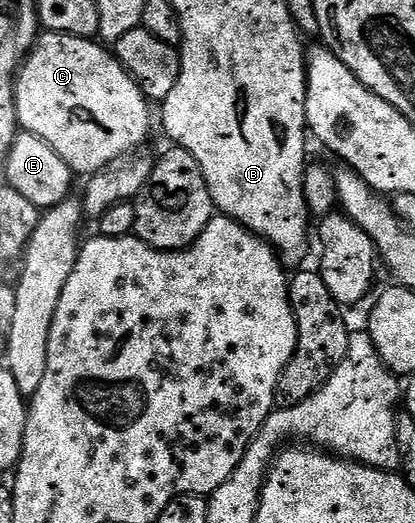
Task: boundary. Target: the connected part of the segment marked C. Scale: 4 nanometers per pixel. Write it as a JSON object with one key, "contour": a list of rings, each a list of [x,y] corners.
{"contour":[[[44,31],[37,36],[32,52],[24,58],[16,75],[16,119],[19,128],[46,139],[46,143],[50,143],[50,147],[66,159],[76,175],[99,173],[128,153],[137,152],[152,129],[153,106],[119,59],[103,48],[107,49],[96,39]]]}

